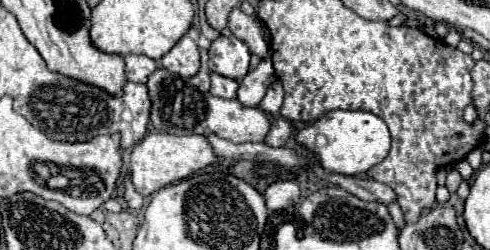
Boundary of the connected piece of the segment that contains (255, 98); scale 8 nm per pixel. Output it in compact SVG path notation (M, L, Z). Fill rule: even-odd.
M268 57L268 59L262 59L260 65L240 81L236 99L244 107L256 107L262 101L268 85L272 85L272 81L276 81L276 75L274 75L272 61Z

